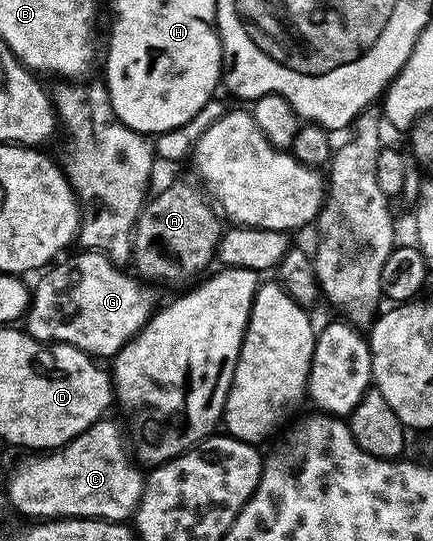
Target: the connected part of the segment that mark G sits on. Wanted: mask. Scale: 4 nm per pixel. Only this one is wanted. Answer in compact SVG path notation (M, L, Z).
M77 251L74 257L68 257L58 260L38 276L42 277L38 279L37 286L32 286L29 307L23 317L24 328L37 341L74 345L94 359L112 359L153 316L155 304L153 293L148 289L150 286L132 272L124 273L121 270L124 268L114 263L106 253Z

